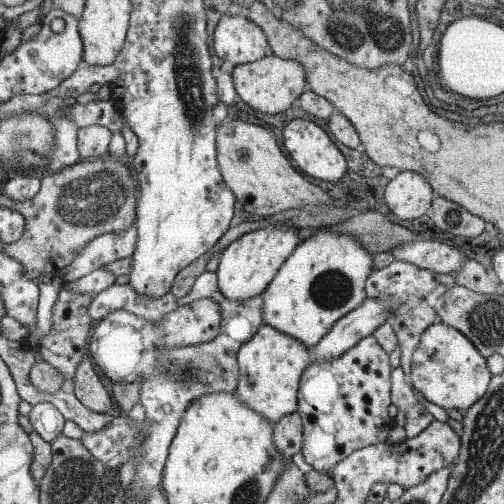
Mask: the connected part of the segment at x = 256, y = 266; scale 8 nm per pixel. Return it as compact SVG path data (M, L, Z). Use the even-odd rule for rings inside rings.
M268 226L250 232L222 251L220 264L216 275L218 276L219 292L232 301L244 301L260 297L268 286L274 281L276 274L299 246L301 238L298 229L282 226Z

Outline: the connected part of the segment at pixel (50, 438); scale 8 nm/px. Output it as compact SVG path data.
M48 402L36 404L27 417L33 430L50 444L62 433L65 424L58 408Z

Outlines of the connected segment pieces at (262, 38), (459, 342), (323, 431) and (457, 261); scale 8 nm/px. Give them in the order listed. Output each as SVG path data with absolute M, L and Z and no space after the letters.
M224 14L214 32L214 52L221 61L244 65L268 55L267 38L258 24Z
M440 320L423 334L411 365L412 388L420 392L428 402L442 407L445 411L456 409L466 412L487 394L493 380L492 374L488 372L487 360L471 340Z
M369 335L339 358L331 359L330 361L315 361L308 366L307 370L304 370L302 381L300 382L298 406L297 414L300 416L300 419L303 420L303 447L301 451L306 462L309 463L316 472L328 475L340 462L344 462L346 458L350 457L354 453L354 450L386 443L386 440L388 440L388 430L392 428L392 418L390 418L390 414L388 414L388 408L390 408L390 362L388 362L388 354L380 348L380 344L376 342L376 338L374 338L373 335Z
M416 240L400 244L390 250L393 258L414 264L420 269L429 269L435 273L454 274L463 267L468 257L444 242L434 240Z

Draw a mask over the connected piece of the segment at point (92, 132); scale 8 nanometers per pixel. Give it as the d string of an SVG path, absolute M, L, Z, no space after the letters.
M101 125L77 130L77 150L81 159L97 159L107 155L112 132Z

